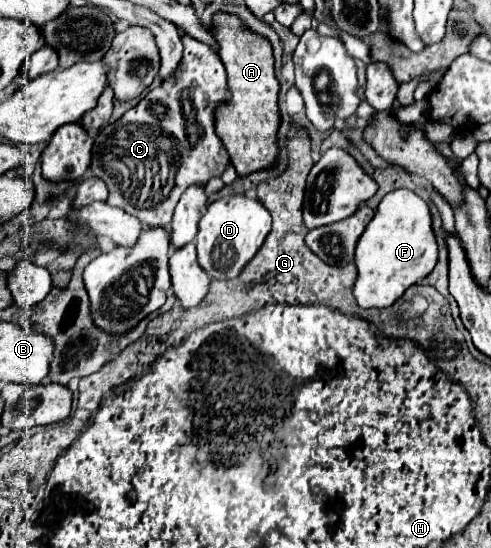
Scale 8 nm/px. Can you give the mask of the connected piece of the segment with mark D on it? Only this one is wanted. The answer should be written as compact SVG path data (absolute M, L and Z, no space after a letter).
M234 194L212 202L206 214L200 218L196 234L196 250L200 266L216 280L230 280L240 274L246 262L256 254L268 236L272 226L272 216L258 198L246 194Z

